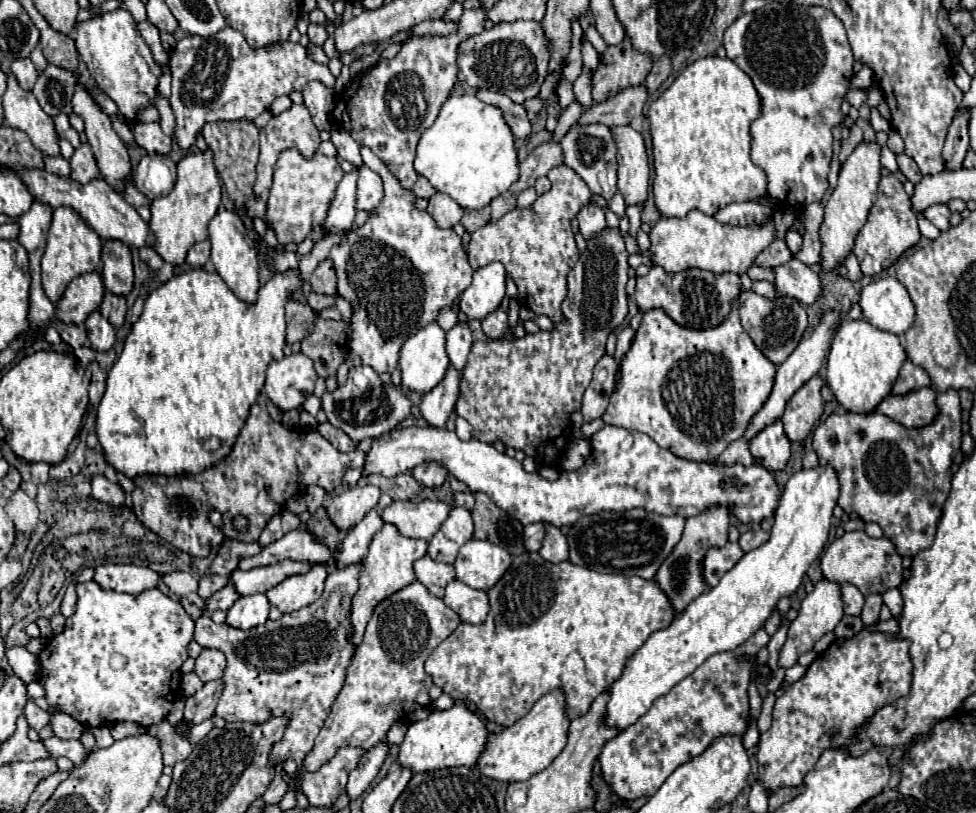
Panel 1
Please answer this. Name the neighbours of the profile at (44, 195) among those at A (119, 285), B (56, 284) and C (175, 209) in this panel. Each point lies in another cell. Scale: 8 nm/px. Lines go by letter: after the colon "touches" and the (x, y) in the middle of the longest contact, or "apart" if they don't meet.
A: touches (118, 241)
B: touches (83, 219)
C: touches (153, 234)

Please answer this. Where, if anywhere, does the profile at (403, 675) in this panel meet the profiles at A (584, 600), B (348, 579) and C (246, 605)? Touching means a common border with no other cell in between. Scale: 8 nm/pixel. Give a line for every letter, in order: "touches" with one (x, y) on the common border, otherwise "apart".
A: touches (433, 650)
B: touches (330, 710)
C: apart

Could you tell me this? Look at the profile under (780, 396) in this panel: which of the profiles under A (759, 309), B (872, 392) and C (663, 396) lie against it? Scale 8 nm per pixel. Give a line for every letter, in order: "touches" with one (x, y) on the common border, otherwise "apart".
A: touches (791, 353)
B: touches (830, 344)
C: touches (763, 403)

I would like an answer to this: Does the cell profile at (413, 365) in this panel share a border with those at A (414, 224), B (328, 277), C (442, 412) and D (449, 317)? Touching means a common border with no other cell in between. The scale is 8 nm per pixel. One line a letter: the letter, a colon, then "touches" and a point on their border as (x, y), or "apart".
A: touches (409, 337)
B: apart
C: touches (439, 383)
D: touches (440, 326)

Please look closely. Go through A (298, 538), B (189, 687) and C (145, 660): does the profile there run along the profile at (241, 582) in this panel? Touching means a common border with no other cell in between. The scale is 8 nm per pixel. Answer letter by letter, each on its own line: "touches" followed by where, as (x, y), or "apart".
A: touches (277, 562)
B: apart
C: apart

